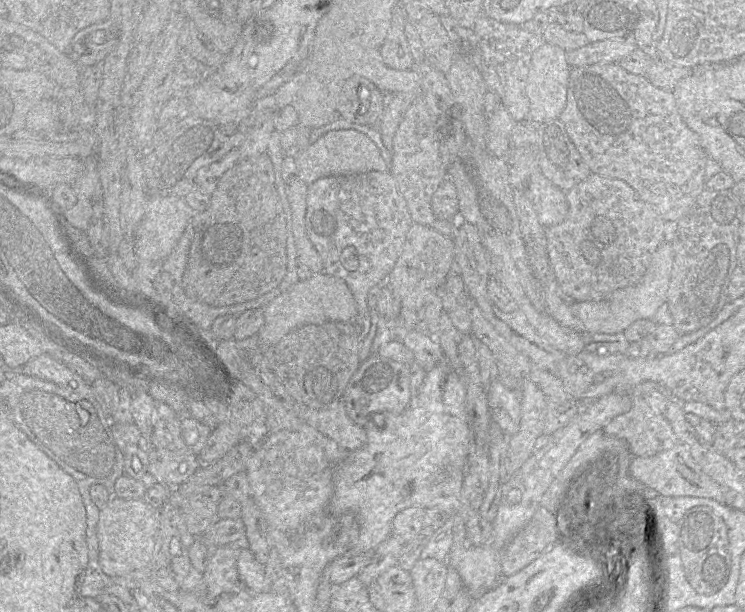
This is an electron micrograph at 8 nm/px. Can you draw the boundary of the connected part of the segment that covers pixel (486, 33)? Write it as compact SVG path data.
M480 13L476 19L475 34L480 46L480 72L489 91L495 92L513 121L528 120L530 102L526 83L532 56L546 41L543 29L529 20L524 23L504 23Z

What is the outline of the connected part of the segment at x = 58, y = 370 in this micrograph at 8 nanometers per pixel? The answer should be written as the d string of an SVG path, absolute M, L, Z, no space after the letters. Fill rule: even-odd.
M46 353L29 360L21 367L21 371L26 375L34 376L59 386L77 388L78 382L88 384L79 375Z

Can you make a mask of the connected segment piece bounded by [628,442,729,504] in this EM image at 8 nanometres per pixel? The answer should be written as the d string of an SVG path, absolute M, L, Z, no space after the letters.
M678 442L674 447L651 456L633 457L628 467L628 474L656 490L663 496L692 496L711 498L725 504L729 488L720 485L705 474L691 455L686 444Z

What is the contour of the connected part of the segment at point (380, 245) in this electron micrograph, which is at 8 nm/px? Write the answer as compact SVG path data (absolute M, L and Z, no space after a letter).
M389 171L328 176L308 185L306 231L322 259L322 273L344 280L354 297L357 313L353 325L357 335L359 364L374 353L372 341L377 329L378 316L374 310L370 311L367 305L368 292L376 285L385 285L385 280L403 250L406 236L413 223L407 202L399 190L396 179Z

